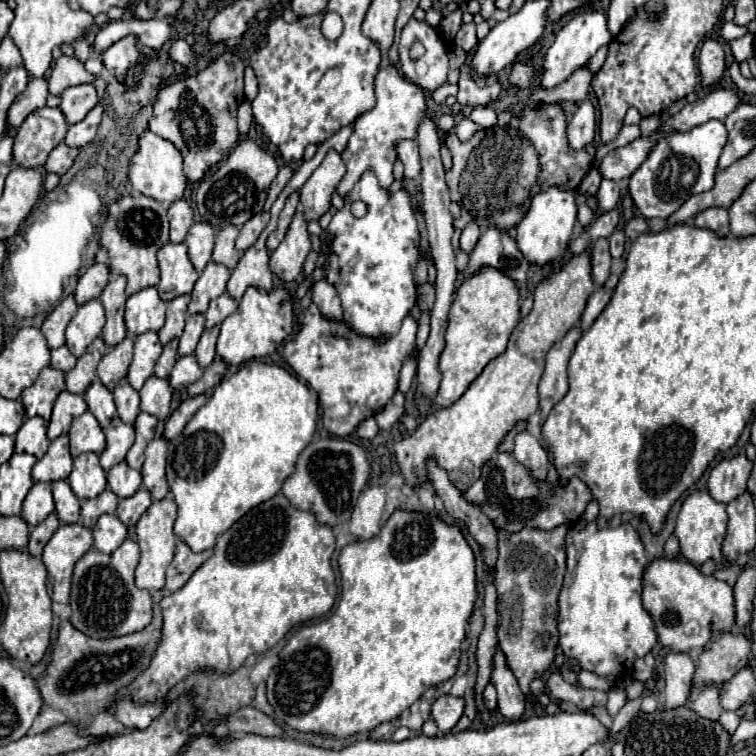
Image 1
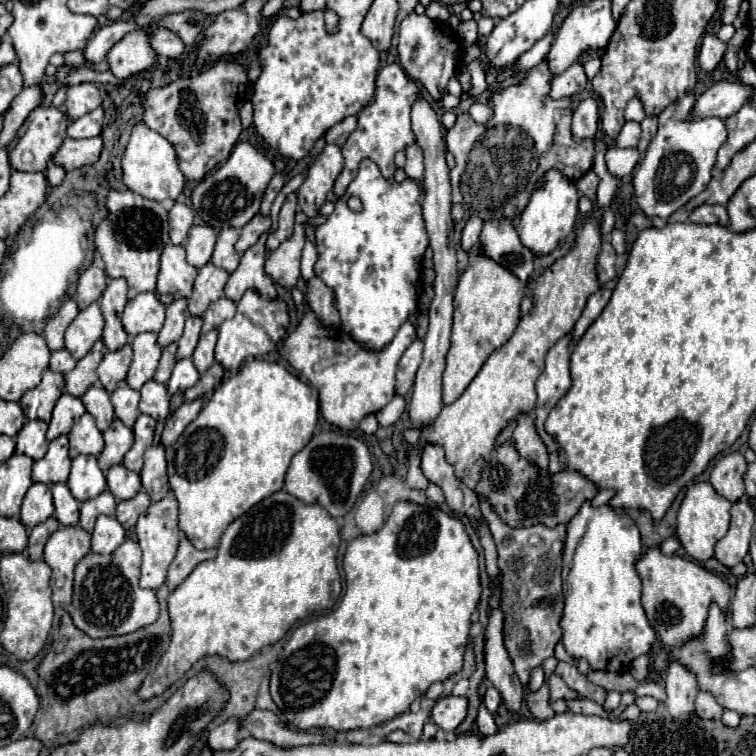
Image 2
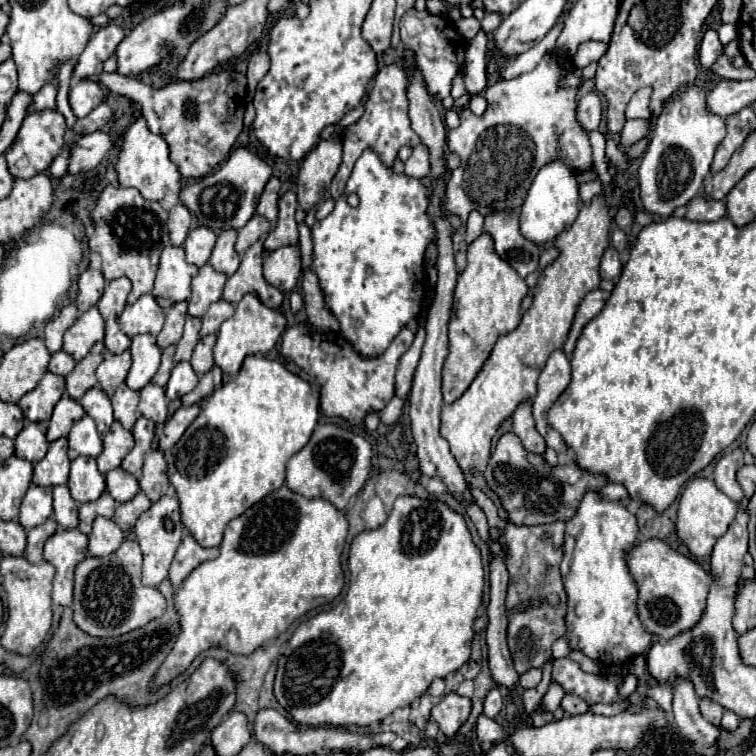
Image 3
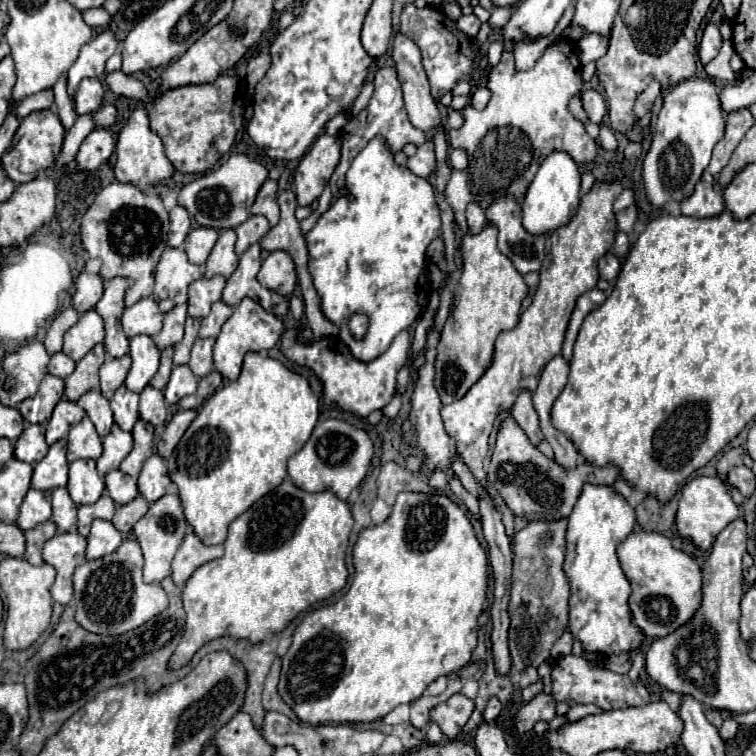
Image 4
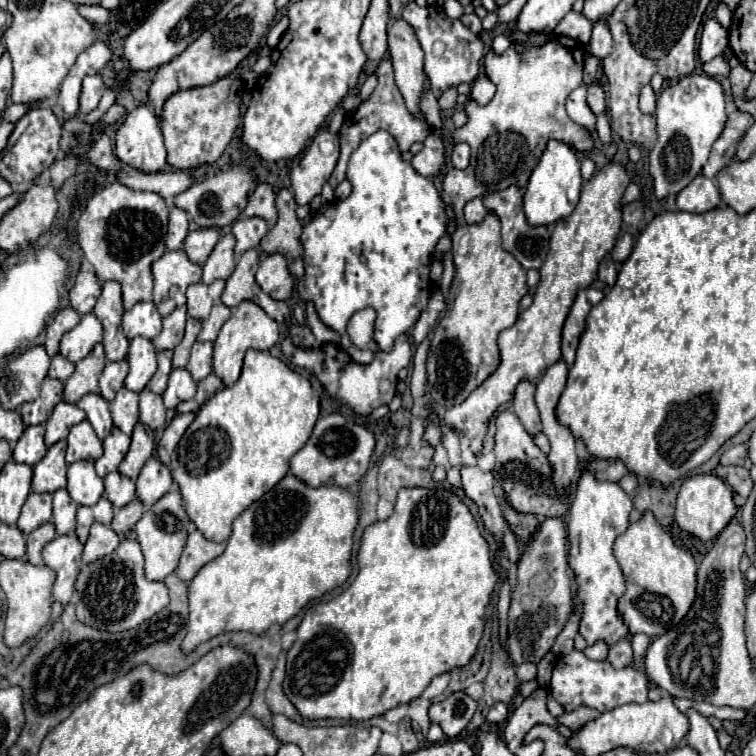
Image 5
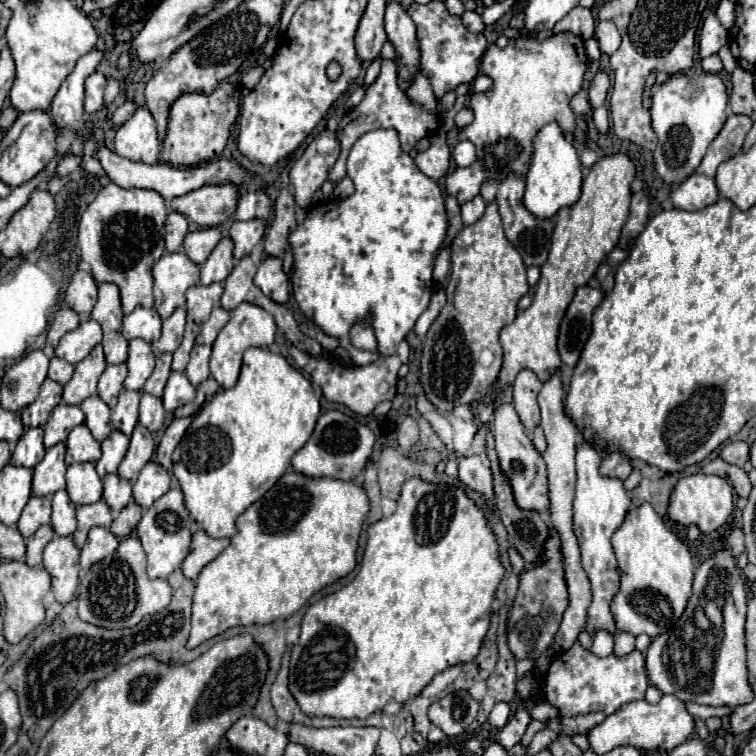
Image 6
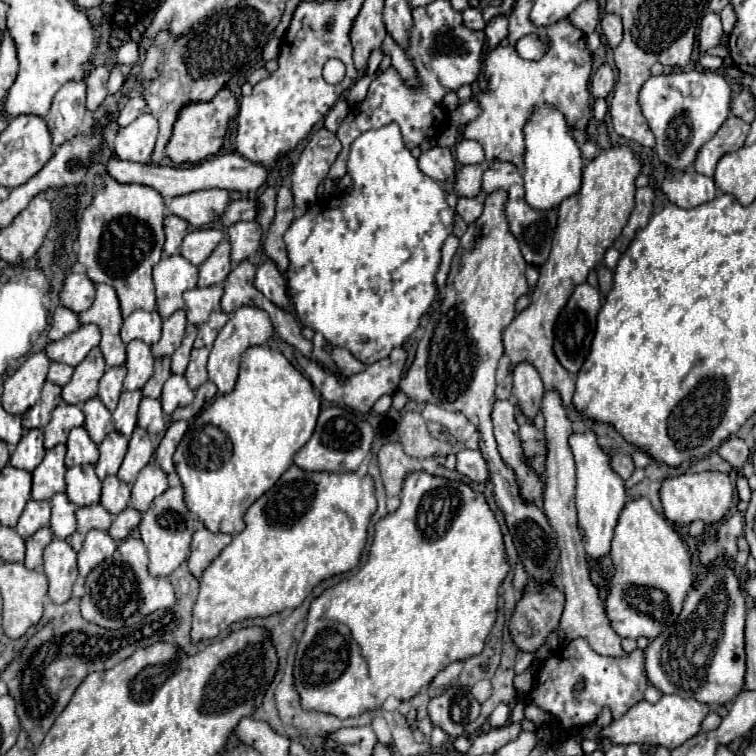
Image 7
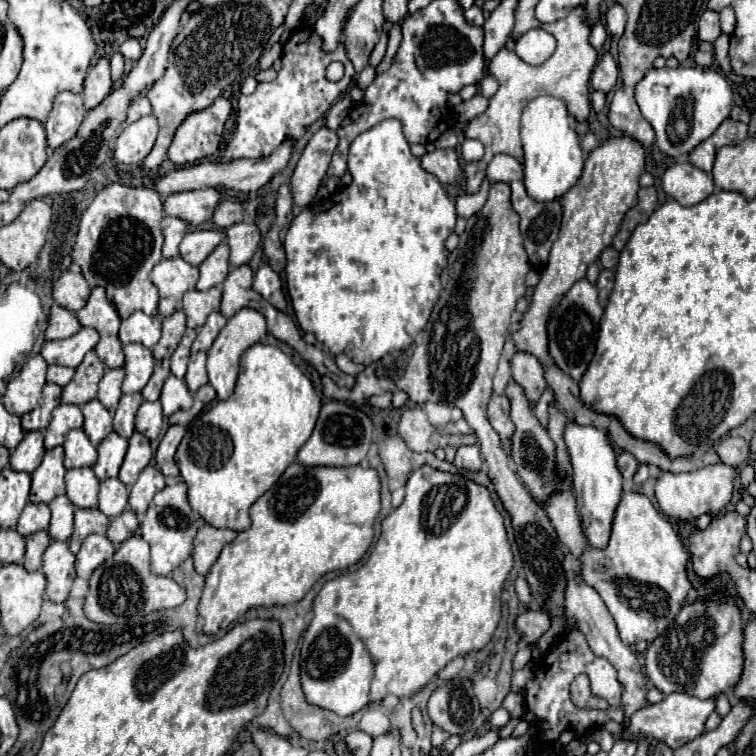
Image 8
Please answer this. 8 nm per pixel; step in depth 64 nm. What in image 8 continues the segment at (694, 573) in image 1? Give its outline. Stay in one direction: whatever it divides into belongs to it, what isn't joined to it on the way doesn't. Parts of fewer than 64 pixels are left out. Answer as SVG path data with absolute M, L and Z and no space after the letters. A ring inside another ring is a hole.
M624 490L614 512L608 546L592 548L586 544L586 550L580 554L580 576L602 596L608 612L616 620L624 644L636 644L638 640L652 642L656 636L660 636L660 632L668 628L668 624L672 624L686 600L686 594L690 590L686 562L688 554L684 550L684 544L670 526L670 522L652 506L652 502L644 494Z

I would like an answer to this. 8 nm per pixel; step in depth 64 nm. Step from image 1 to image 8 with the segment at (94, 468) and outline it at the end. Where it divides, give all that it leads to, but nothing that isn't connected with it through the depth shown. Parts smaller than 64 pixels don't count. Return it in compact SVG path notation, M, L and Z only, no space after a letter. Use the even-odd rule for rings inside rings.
M76 468L66 472L66 496L76 508L94 508L98 504L98 478L92 468Z

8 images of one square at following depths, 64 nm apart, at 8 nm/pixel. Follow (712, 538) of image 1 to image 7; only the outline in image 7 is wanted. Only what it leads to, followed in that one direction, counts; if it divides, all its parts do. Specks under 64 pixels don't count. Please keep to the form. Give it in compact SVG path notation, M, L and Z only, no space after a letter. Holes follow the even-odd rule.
M698 472L698 474L680 474L666 478L660 486L660 502L664 506L664 516L670 522L690 524L694 520L704 520L706 524L716 524L724 518L732 504L734 484L726 472Z

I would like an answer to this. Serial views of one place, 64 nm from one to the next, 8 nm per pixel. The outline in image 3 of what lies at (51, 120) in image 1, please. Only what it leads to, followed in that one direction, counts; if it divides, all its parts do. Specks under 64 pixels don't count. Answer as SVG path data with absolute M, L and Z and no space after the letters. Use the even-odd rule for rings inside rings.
M42 110L42 112L32 112L24 118L20 132L14 140L14 144L6 150L6 160L8 160L8 170L14 178L32 178L40 172L46 172L52 164L52 160L62 152L64 146L64 134L66 134L66 122L64 116L58 114L56 110Z

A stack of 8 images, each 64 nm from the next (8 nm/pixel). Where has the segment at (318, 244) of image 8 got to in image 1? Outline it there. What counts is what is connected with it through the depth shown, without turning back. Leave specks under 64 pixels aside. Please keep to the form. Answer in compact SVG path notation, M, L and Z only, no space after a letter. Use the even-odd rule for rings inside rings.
M366 170L362 178L354 184L352 192L348 192L348 196L344 198L344 208L332 216L332 222L324 230L326 238L322 238L320 246L320 252L326 254L324 278L338 290L344 310L344 322L356 334L370 336L376 340L386 340L388 336L392 336L392 332L400 330L404 316L408 316L410 310L414 308L416 304L414 268L420 260L420 240L422 240L420 220L422 220L420 210L412 206L412 194L406 188L400 188L398 192L392 194L388 188L380 188L380 182L376 180L376 174L372 170ZM354 200L362 200L368 208L368 212L362 218L354 218L350 212L350 204Z

